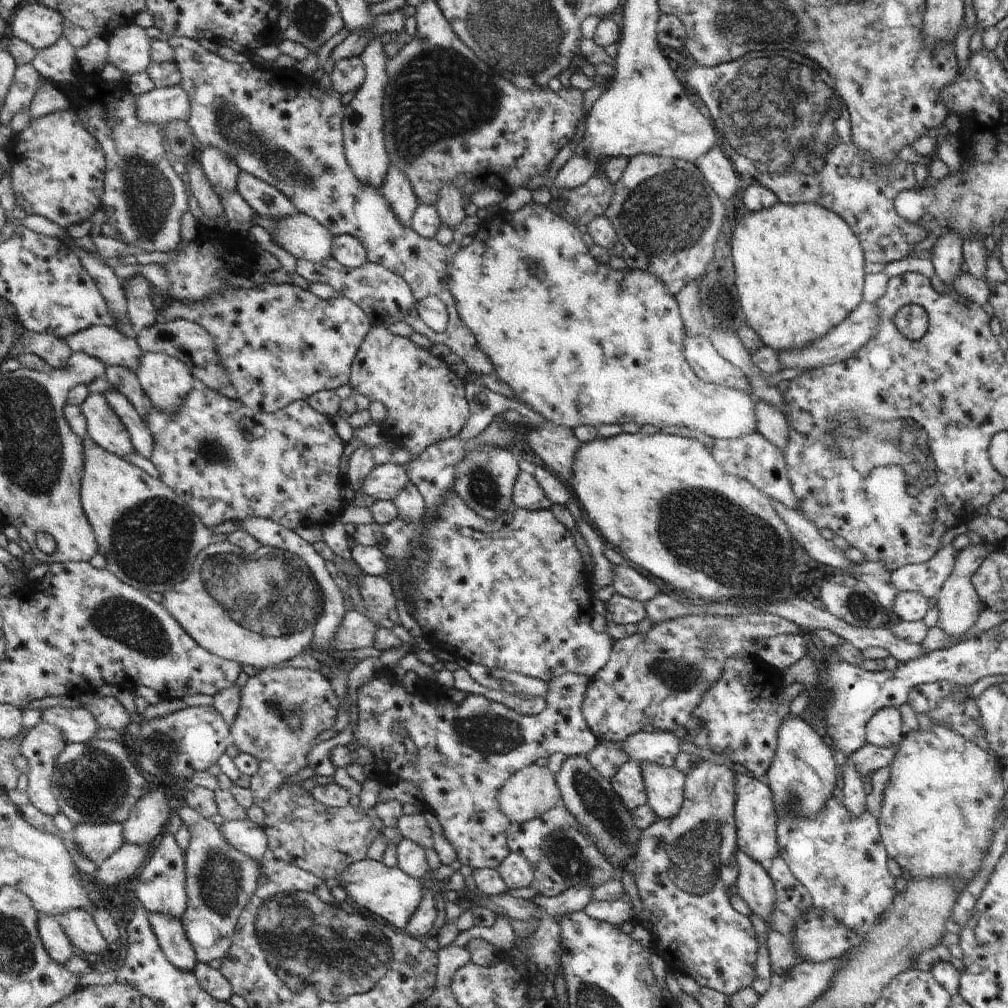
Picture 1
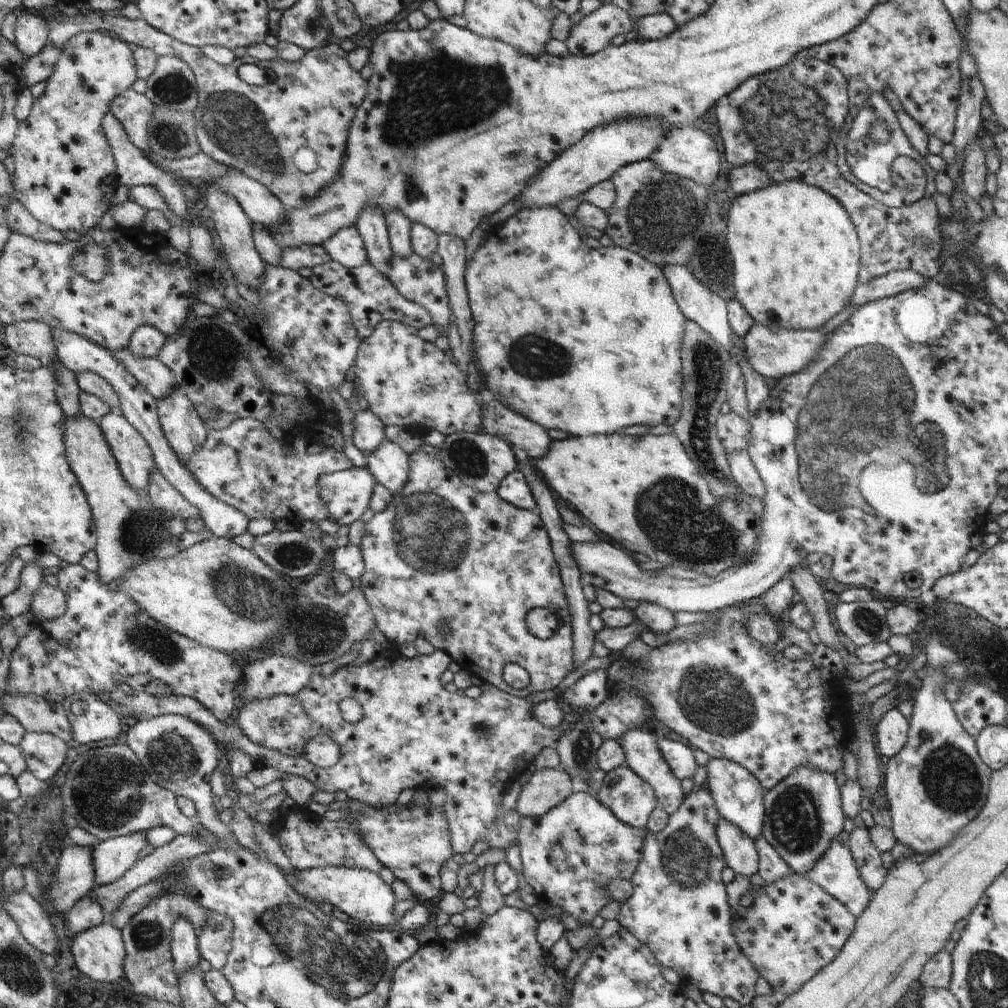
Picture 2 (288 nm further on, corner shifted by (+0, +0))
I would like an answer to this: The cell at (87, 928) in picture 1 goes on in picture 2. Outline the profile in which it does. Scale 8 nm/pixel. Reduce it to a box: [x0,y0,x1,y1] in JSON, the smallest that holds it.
[71,924,127,988]

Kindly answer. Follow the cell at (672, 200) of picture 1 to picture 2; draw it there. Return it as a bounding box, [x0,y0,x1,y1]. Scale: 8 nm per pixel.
[603,158,707,270]

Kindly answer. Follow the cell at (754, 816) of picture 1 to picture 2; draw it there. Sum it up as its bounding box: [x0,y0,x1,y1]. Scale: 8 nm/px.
[705,760,765,842]

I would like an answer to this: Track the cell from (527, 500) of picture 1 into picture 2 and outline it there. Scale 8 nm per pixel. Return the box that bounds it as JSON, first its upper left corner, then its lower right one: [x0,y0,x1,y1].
[497,472,539,514]

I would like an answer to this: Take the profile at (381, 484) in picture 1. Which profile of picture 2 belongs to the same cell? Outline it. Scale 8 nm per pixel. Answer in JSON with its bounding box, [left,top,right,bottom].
[321,468,379,526]

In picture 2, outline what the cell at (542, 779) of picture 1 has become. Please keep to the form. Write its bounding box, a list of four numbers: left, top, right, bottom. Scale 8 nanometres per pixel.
[517,770,571,818]

